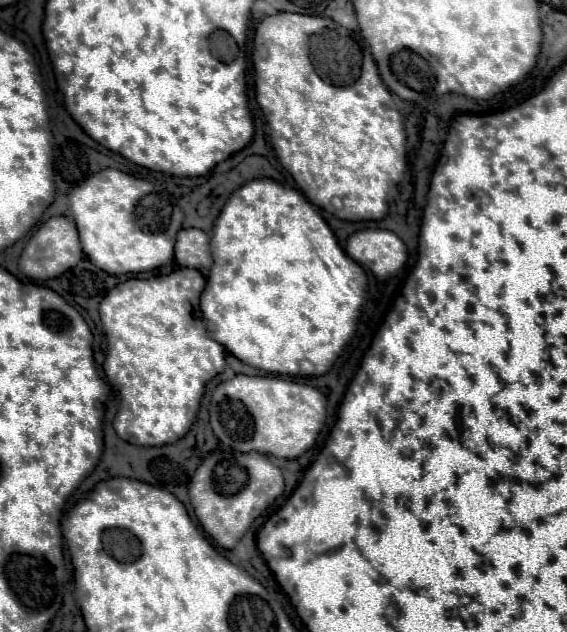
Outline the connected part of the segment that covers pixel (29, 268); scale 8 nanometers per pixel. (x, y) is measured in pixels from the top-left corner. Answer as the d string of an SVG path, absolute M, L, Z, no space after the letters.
M52 216L48 218L28 240L22 256L20 256L20 272L34 278L34 280L48 280L64 274L66 270L74 268L84 258L76 224L66 216Z

